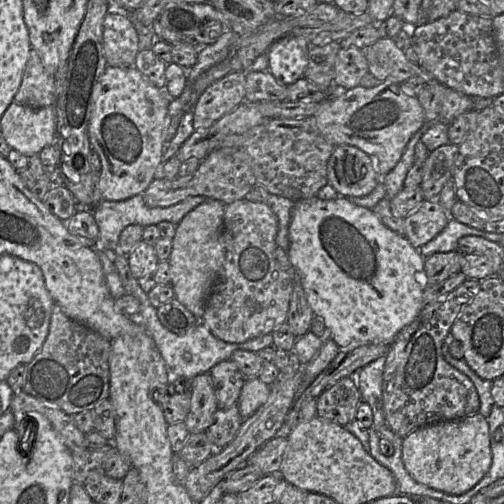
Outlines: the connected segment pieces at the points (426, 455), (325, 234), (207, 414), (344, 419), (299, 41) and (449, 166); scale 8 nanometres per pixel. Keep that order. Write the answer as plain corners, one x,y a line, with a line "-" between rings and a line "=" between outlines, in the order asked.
476,413
460,420
440,421
419,427
403,438
402,460
406,470
417,482
448,494
464,494
485,476
492,463
487,418
=
316,196
294,202
288,228
288,237
289,246
286,250
287,256
293,269
299,276
307,302
314,316
323,320
324,325
330,331
330,337
340,349
364,344
391,344
398,333
411,324
424,308
423,294
427,288
427,279
424,271
425,257
421,255
419,250
405,236
386,227
371,209
358,206
350,199
342,196
337,196
332,200
322,200
=
202,373
190,380
192,390
190,409
184,421
190,434
205,432
218,409
215,388
210,373
=
355,376
342,378
317,398
317,416
344,427
355,420
362,401
=
290,35
275,41
266,51
268,71
279,83
295,83
304,76
309,49
309,43
301,36
=
446,144
430,152
424,162
420,188
425,200
438,197
444,185
453,178
459,145

